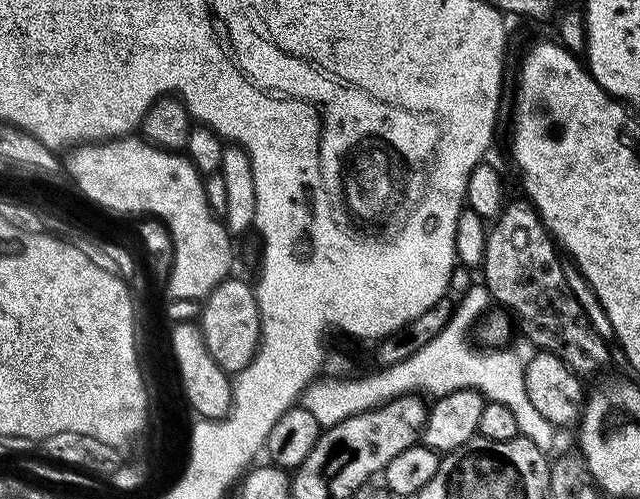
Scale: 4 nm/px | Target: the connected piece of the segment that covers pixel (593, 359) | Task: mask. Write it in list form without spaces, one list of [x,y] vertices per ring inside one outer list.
[[[520,199],[504,204],[503,212],[494,218],[493,224],[487,231],[485,255],[481,266],[482,284],[491,293],[491,300],[496,306],[502,307],[511,314],[517,322],[517,329],[524,333],[535,344],[536,350],[545,353],[555,353],[563,362],[575,372],[580,379],[588,379],[594,373],[599,373],[607,365],[611,353],[607,350],[608,342],[589,323],[581,303],[569,291],[569,283],[565,283],[563,274],[564,262],[561,258],[557,242],[539,217],[539,212],[531,206],[530,201]]]

